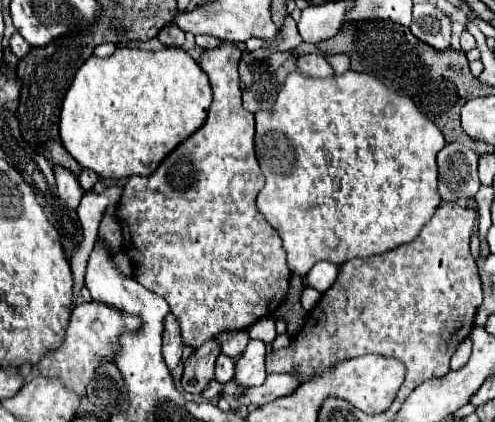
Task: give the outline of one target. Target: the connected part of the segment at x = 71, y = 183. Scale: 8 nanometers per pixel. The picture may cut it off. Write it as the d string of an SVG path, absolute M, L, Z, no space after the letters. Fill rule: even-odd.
M52 167L52 169L54 169L60 199L64 201L64 205L76 209L84 195L84 189L78 183L78 177L72 171L66 171L66 167Z

